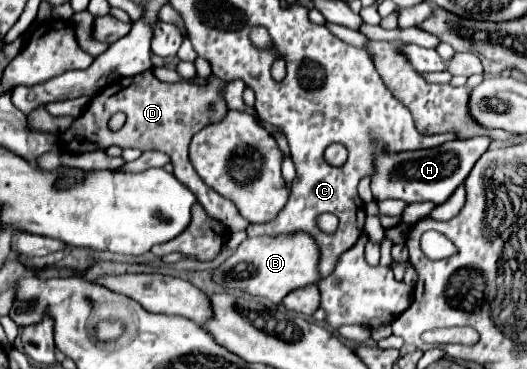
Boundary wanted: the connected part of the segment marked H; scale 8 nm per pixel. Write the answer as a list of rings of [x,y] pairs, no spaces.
[[[476,136],[476,138],[444,142],[442,146],[430,150],[376,156],[376,174],[372,176],[372,196],[376,202],[386,198],[398,198],[408,204],[426,202],[426,200],[434,204],[442,204],[466,180],[474,162],[488,150],[490,142],[492,142],[490,136]]]

